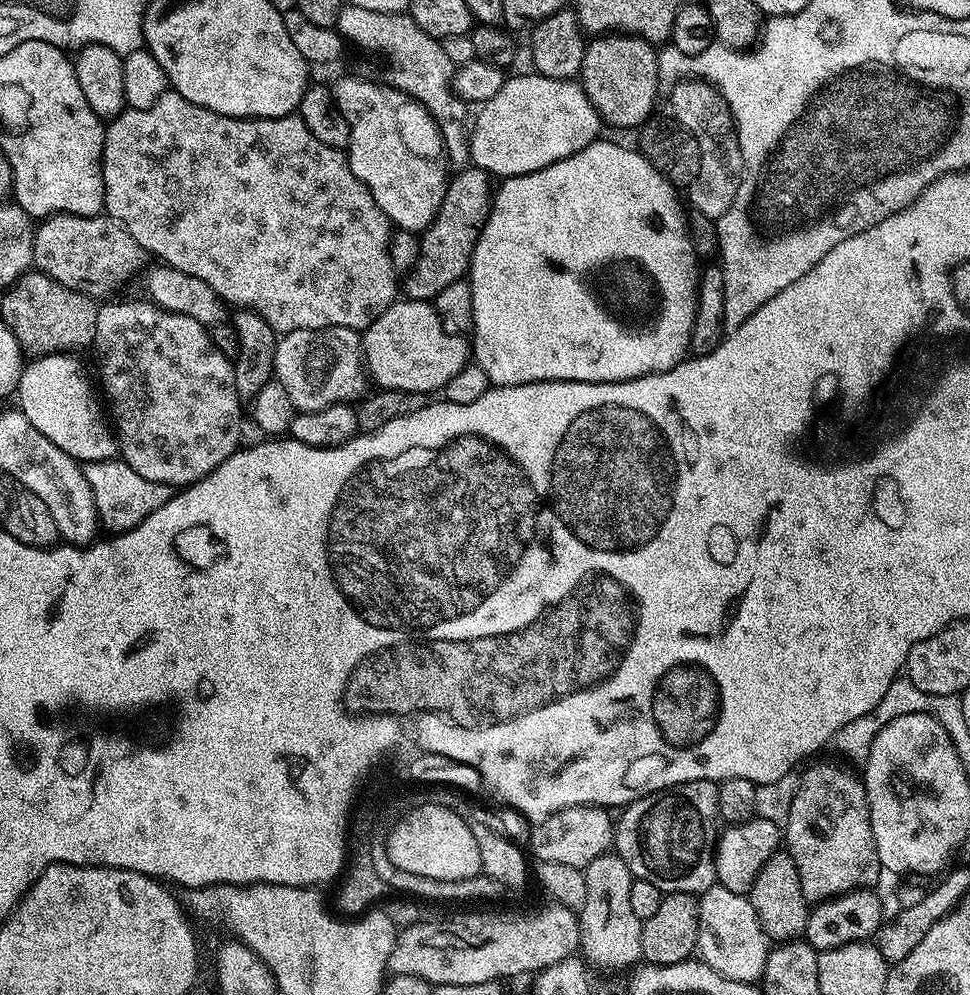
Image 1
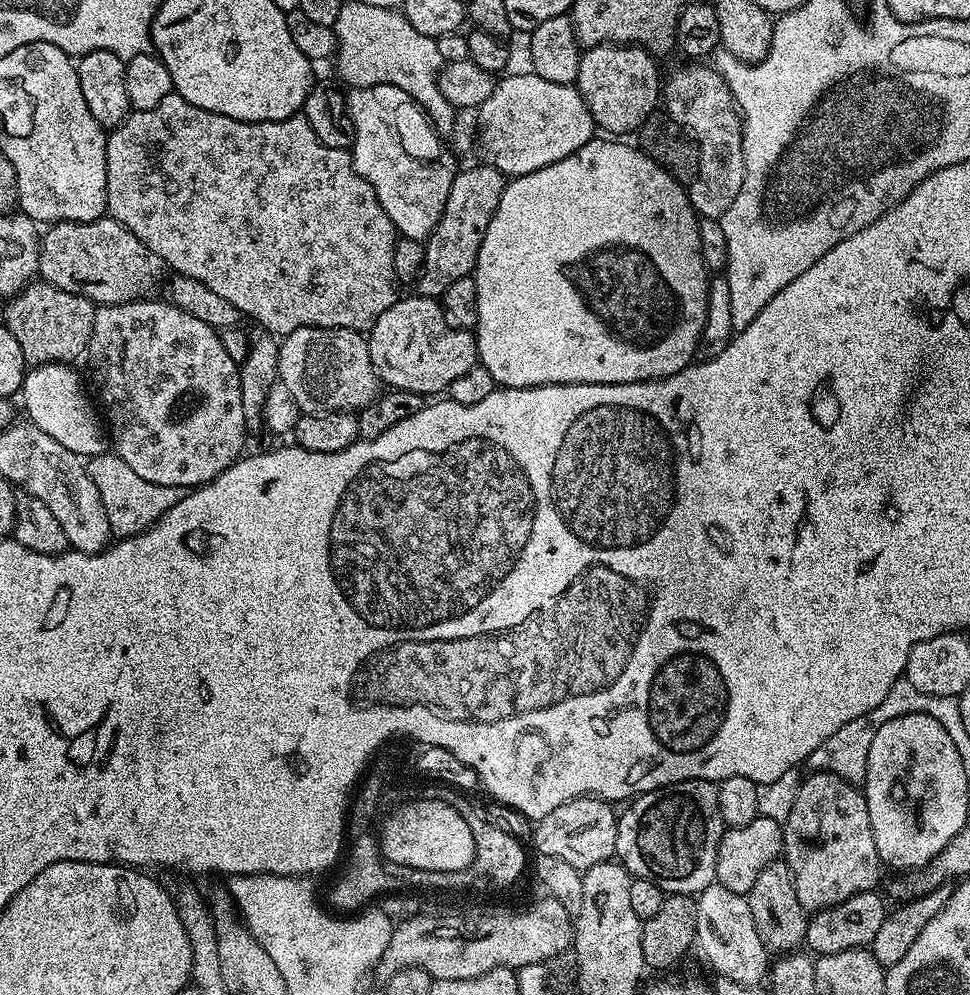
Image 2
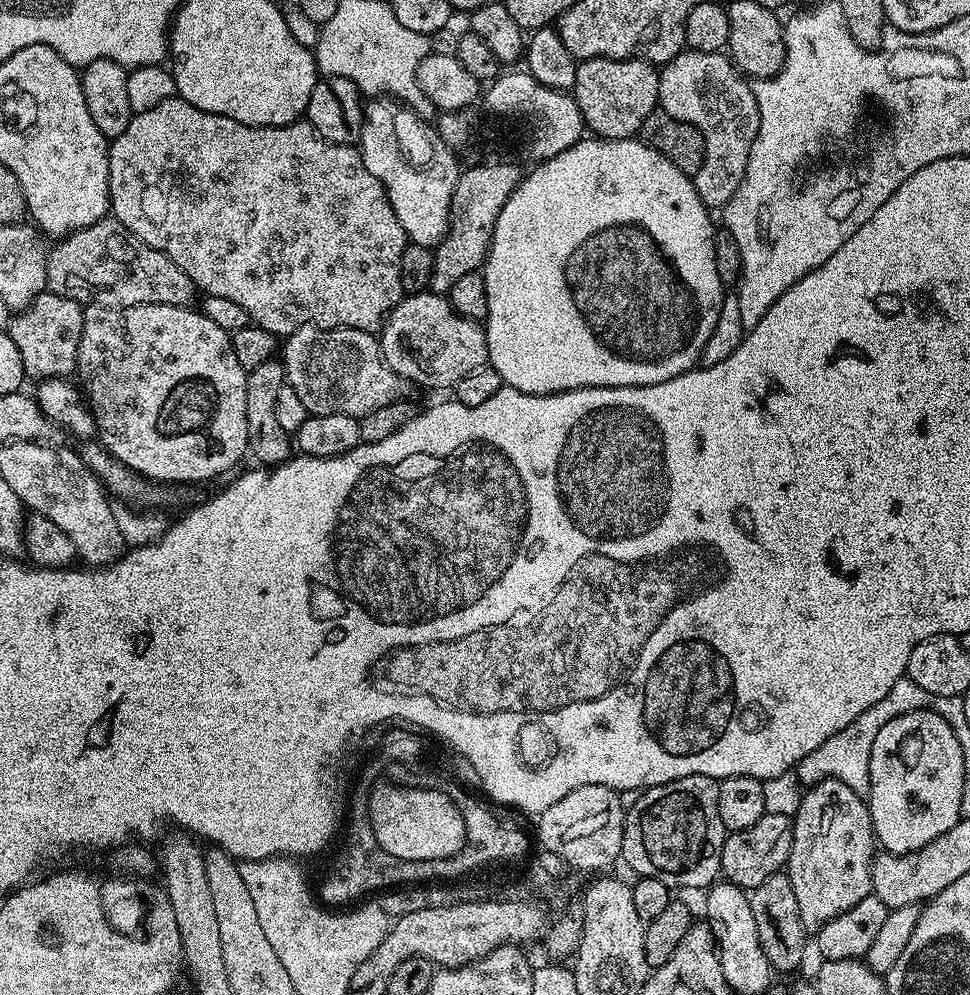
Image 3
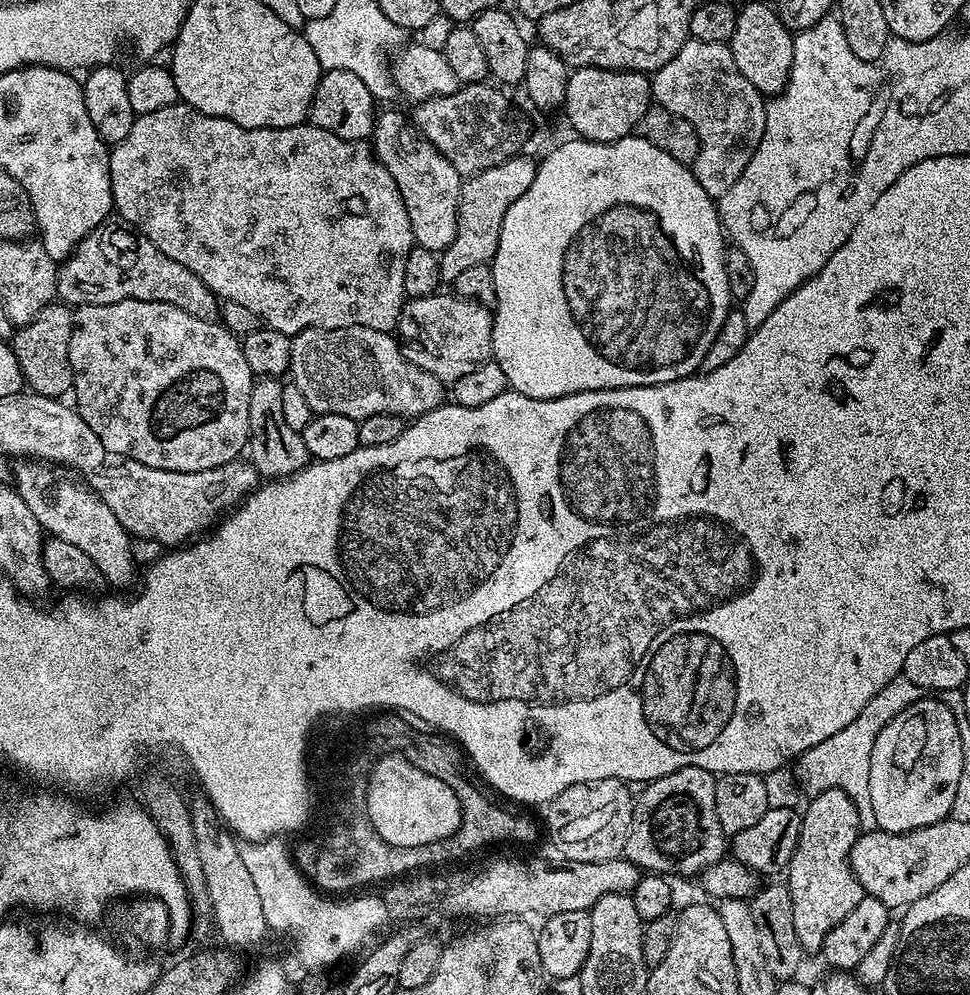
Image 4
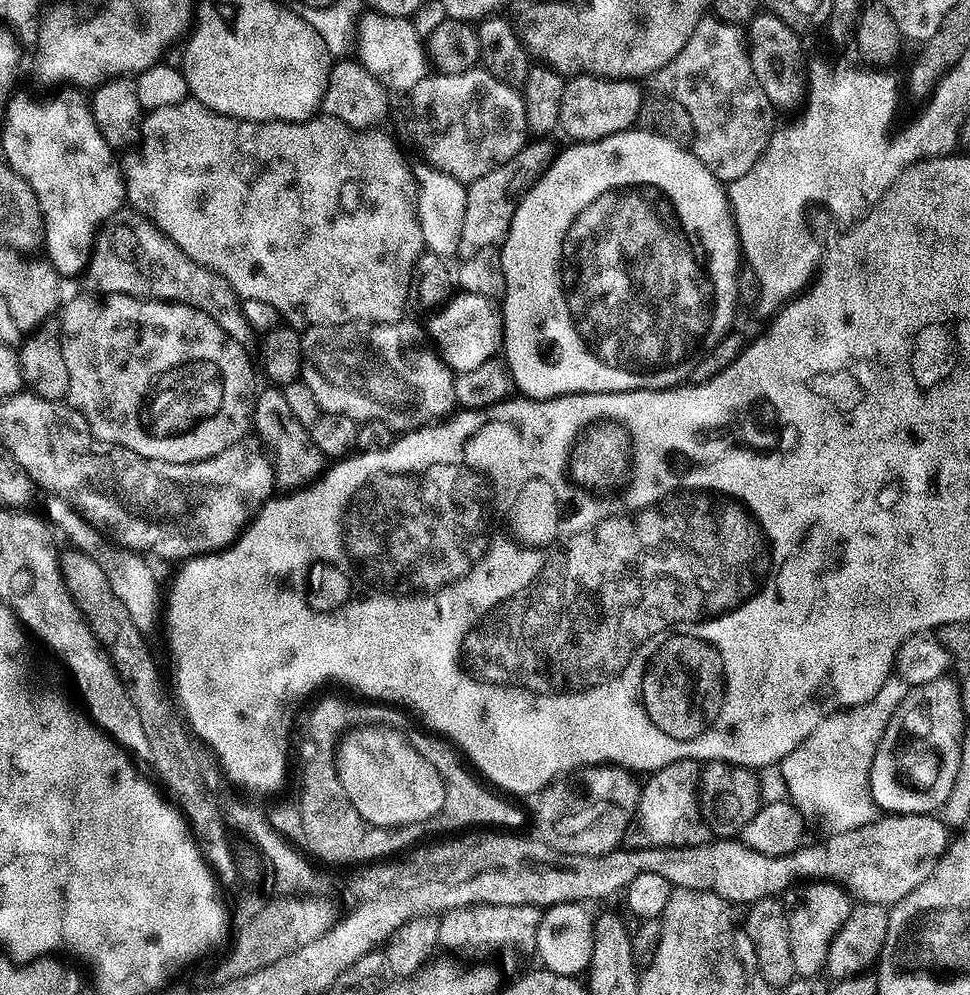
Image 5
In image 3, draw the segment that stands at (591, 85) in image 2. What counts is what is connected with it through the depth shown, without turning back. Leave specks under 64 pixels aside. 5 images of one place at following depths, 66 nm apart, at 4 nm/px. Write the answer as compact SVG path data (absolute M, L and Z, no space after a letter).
M590 58L579 61L574 95L585 129L593 137L605 140L633 139L639 133L642 122L646 122L651 112L657 111L659 81L657 65L646 60Z

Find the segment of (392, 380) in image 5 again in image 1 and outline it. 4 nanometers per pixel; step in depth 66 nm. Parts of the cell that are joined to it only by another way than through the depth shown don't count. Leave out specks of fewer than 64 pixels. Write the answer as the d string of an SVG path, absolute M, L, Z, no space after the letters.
M307 328L283 333L276 342L274 366L274 379L286 394L290 394L293 409L302 412L346 404L363 397L366 392L362 336L355 328Z

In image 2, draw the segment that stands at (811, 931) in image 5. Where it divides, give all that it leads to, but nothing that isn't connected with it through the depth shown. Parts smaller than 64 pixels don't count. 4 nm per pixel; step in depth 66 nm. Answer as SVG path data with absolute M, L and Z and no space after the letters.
M833 772L805 775L784 826L783 859L794 874L798 902L805 912L815 914L846 902L859 892L877 887L882 865L874 846L874 830L870 826L870 810L863 791Z

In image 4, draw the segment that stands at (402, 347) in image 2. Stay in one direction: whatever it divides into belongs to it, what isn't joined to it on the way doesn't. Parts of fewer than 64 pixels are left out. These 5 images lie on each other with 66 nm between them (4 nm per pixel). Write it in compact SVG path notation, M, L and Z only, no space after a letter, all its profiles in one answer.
M455 294L440 295L423 296L405 303L402 316L405 321L412 323L408 328L408 340L413 344L412 349L407 349L406 355L441 382L451 382L493 359L494 316L485 305L475 304L473 300L463 300Z

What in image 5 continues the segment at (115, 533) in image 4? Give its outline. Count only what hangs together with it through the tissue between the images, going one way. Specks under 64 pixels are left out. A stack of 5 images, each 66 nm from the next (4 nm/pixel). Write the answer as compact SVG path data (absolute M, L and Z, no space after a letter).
M49 495L46 500L43 515L46 517L47 523L59 535L61 532L68 539L67 543L71 547L82 550L82 554L90 554L90 558L94 558L94 562L98 562L98 566L102 566L102 571L106 573L114 595L122 601L122 606L126 606L126 614L130 614L130 622L134 622L134 626L138 626L140 632L151 633L151 628L158 624L158 619L162 614L162 584L146 567L143 555L133 552L131 548L125 548L123 544L109 538L97 525L62 497Z

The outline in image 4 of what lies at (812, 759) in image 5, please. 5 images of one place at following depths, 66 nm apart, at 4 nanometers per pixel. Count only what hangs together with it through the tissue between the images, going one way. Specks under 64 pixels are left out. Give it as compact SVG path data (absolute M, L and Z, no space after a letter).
M901 674L886 682L886 686L882 686L882 690L878 690L878 694L874 694L874 698L866 702L862 714L858 714L858 718L850 722L850 726L838 730L838 734L826 738L826 742L818 742L818 746L806 750L798 757L794 764L796 783L805 793L808 791L808 794L825 792L831 788L842 790L858 810L860 828L875 829L874 806L870 802L870 754L874 754L874 742L878 742L878 734L882 734L884 727L898 718L898 714L902 714L906 706L920 699L922 690L914 686L910 678Z

